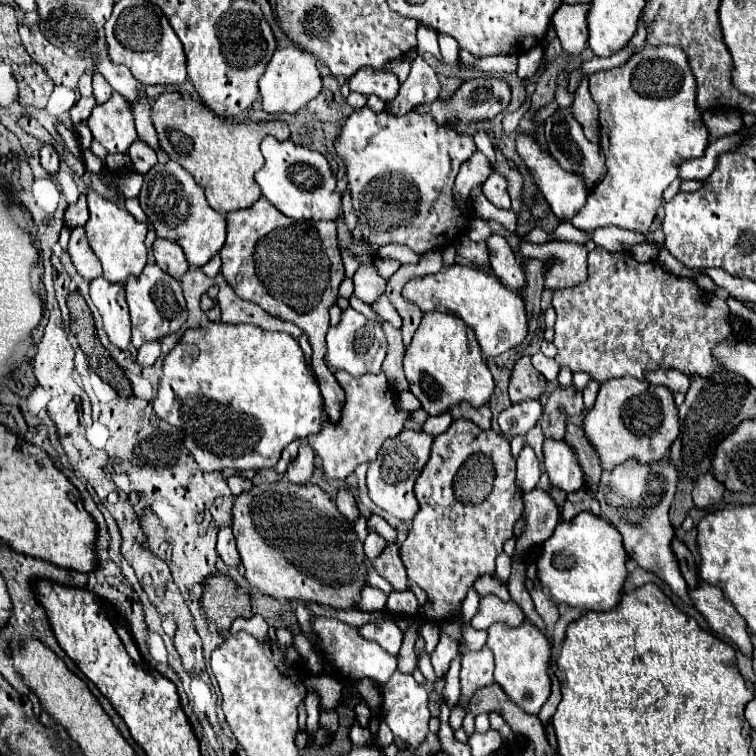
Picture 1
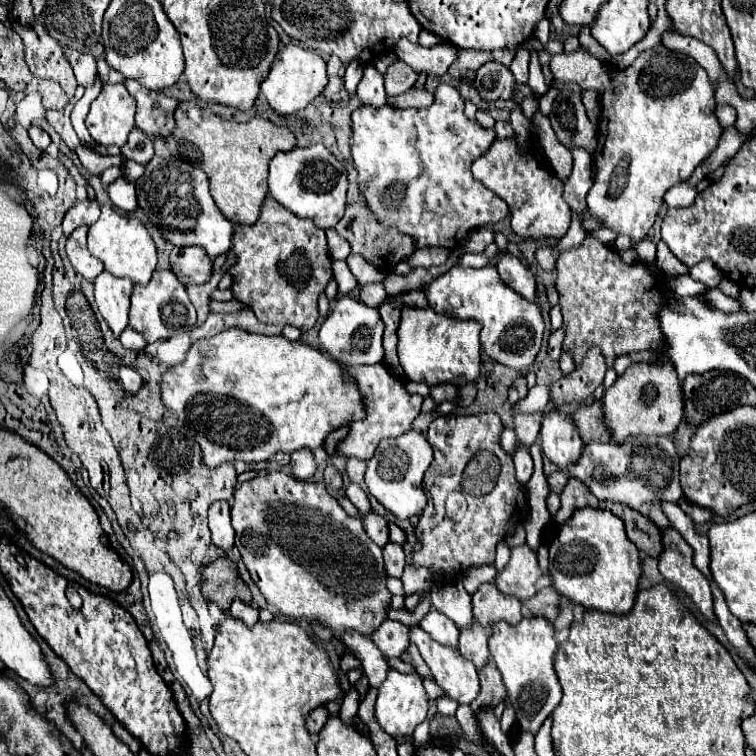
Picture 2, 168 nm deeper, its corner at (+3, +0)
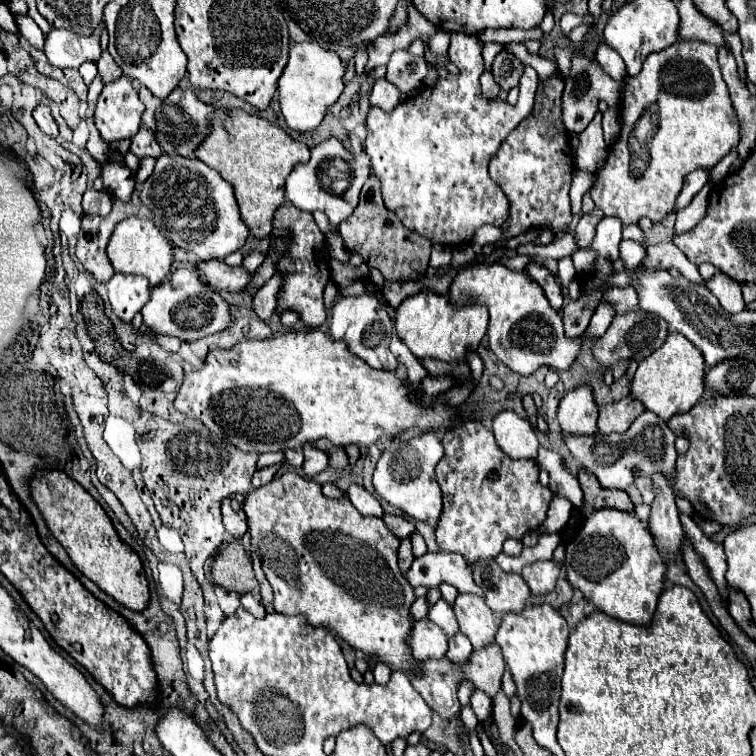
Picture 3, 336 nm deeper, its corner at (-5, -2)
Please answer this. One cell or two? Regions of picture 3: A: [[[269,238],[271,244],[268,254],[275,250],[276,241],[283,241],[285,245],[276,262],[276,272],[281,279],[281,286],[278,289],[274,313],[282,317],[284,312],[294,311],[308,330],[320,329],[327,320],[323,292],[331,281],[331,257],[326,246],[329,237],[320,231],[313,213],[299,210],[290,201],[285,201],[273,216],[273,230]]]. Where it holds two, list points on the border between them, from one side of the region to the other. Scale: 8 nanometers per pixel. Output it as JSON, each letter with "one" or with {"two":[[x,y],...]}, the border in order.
{"A":"one"}

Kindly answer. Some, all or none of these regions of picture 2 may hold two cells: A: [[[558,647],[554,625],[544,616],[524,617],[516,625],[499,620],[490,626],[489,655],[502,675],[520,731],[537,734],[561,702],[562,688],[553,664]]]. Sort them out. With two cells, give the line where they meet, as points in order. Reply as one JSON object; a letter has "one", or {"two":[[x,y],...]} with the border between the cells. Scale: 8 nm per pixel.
{"A":"one"}

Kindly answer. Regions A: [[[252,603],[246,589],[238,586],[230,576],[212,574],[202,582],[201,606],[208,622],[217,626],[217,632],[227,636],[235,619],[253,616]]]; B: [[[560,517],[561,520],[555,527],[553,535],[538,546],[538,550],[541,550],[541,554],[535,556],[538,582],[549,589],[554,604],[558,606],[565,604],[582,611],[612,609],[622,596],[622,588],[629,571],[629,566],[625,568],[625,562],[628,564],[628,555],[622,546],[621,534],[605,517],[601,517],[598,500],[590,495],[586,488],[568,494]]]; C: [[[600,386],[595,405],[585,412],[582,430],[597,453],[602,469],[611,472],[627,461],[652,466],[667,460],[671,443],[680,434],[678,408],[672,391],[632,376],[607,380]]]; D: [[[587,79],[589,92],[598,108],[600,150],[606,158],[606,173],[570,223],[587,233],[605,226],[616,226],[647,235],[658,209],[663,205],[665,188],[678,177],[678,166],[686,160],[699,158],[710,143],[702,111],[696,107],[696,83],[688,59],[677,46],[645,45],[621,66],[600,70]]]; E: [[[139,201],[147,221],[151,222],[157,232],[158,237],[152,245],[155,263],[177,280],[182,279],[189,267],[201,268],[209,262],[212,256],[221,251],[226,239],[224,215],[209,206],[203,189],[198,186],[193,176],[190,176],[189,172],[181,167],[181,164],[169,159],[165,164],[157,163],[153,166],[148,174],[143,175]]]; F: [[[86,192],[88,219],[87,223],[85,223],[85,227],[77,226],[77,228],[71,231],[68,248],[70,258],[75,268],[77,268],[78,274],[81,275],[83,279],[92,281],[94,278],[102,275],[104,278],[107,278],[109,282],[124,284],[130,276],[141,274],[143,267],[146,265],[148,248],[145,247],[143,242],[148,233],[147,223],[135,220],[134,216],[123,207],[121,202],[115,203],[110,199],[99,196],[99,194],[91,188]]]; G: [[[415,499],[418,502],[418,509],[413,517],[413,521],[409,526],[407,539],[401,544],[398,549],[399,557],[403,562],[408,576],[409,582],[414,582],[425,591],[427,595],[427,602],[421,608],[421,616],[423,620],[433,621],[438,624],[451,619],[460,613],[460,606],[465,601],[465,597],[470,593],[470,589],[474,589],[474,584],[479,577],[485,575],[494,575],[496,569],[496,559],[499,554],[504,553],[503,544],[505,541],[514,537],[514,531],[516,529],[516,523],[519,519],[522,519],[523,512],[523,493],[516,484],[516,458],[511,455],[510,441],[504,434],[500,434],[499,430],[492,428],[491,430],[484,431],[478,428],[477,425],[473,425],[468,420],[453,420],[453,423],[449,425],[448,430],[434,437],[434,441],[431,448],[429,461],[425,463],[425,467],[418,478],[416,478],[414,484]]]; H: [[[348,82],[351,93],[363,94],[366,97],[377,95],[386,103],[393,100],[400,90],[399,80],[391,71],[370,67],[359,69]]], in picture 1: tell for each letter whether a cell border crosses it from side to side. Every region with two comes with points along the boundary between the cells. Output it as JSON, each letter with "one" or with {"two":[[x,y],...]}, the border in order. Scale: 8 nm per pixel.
{"A":"one","B":{"two":[[599,515],[584,510],[576,513],[570,519],[561,520]]},"C":"one","D":"one","E":{"two":[[158,237],[174,241],[183,251],[185,261],[189,266]]},"F":{"two":[[84,227],[83,231],[88,240],[89,247],[101,264],[102,274]]},"G":"one","H":"one"}

